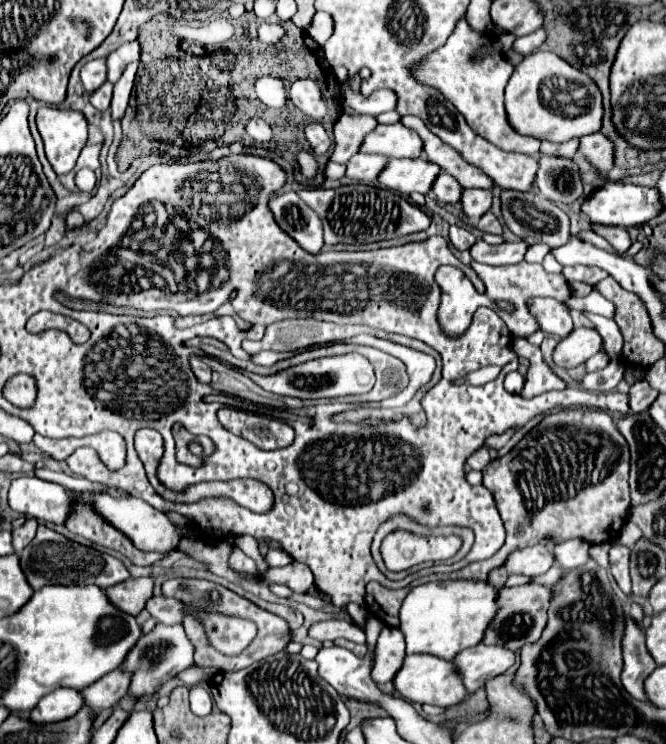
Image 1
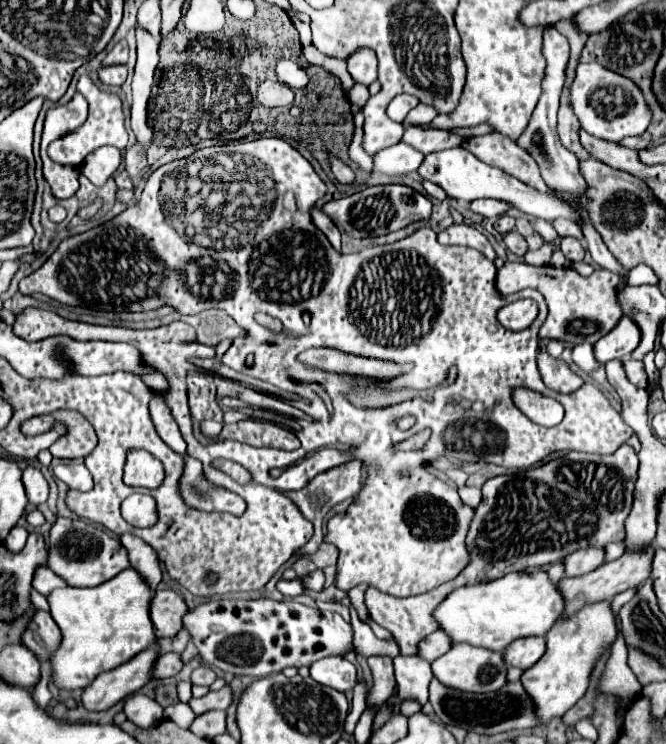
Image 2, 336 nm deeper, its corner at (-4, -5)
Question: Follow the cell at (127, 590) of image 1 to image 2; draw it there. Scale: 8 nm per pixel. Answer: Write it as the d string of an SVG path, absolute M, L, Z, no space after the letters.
M158 589L150 607L156 637L174 637L182 629L182 617L186 611L188 607L182 595L178 595L172 589Z

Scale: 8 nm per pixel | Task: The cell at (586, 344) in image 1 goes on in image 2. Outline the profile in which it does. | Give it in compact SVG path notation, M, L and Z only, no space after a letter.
M624 315L618 321L618 325L594 345L594 355L600 363L606 363L616 357L624 359L636 349L638 343L640 343L640 329L628 315Z

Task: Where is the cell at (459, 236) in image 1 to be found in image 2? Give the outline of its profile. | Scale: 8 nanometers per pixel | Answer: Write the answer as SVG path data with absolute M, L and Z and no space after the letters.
M450 225L448 229L444 229L444 231L438 233L438 243L440 245L464 245L464 247L472 247L472 249L484 253L490 261L496 259L496 253L490 247L488 239L480 231L476 231L474 227L468 227L468 225Z

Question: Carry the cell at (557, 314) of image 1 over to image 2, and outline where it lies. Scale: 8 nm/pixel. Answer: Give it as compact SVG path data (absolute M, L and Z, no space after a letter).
M588 343L576 345L574 351L572 351L572 359L574 359L574 363L576 363L582 371L586 371L586 373L592 373L592 371L596 371L596 369L600 367L600 363L598 363L596 357L594 357L594 349L592 349L592 345L588 345Z

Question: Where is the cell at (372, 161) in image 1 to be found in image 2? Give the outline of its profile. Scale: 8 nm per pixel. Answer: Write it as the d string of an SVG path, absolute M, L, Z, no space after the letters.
M396 143L374 157L374 171L386 173L386 175L406 175L410 171L416 171L424 161L424 155L418 149L412 149L406 143Z

